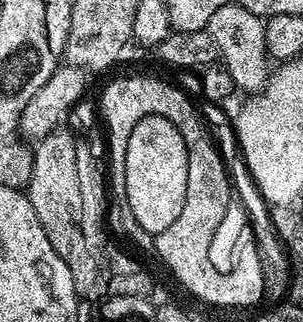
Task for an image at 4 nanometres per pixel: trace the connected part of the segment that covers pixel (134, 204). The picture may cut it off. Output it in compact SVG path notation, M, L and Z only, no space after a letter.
M145 117L132 129L124 160L127 175L127 201L136 222L153 235L172 227L184 211L184 195L188 191L188 152L180 131L163 117Z

